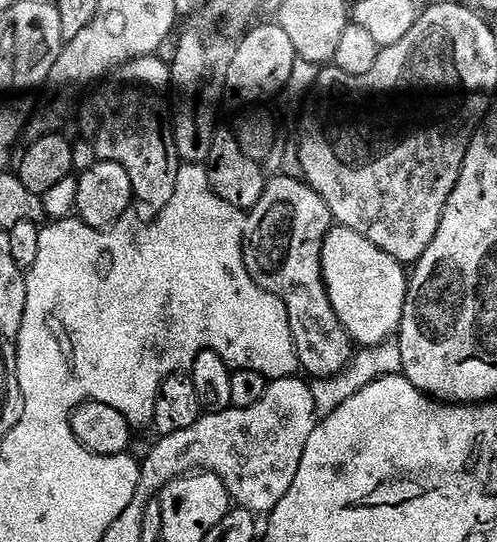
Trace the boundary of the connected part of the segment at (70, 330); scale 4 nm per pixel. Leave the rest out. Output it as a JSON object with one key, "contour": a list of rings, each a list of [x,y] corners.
{"contour":[[[186,163],[179,168],[176,175],[176,187],[172,191],[172,199],[157,214],[154,225],[146,225],[143,229],[126,229],[121,233],[121,228],[89,229],[83,221],[67,219],[65,221],[50,221],[45,227],[39,228],[40,251],[36,251],[36,263],[25,274],[26,306],[24,307],[24,319],[18,336],[18,383],[22,391],[32,391],[29,374],[36,367],[44,367],[49,376],[56,379],[63,369],[80,371],[83,378],[90,377],[98,386],[106,385],[106,369],[111,369],[118,376],[118,393],[108,397],[108,404],[130,424],[131,430],[150,429],[154,423],[154,400],[158,398],[158,389],[170,377],[182,375],[189,370],[192,362],[205,351],[210,349],[231,370],[247,369],[256,371],[267,382],[279,381],[285,377],[295,376],[300,366],[296,347],[292,339],[292,331],[288,323],[288,311],[280,298],[271,293],[264,292],[256,282],[248,275],[242,258],[242,227],[243,222],[239,214],[231,209],[228,203],[224,203],[210,189],[210,174],[201,164]]]}

